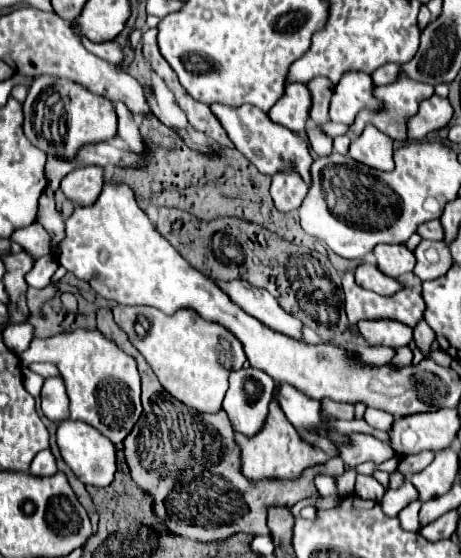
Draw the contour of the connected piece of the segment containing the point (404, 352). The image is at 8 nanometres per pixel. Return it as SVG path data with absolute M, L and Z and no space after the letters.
M405 346L396 351L396 355L392 358L390 363L395 369L399 369L403 366L409 365L412 362L412 359L413 352L410 346Z

